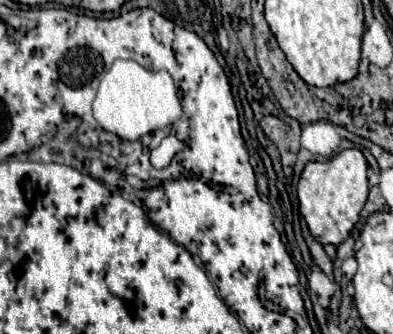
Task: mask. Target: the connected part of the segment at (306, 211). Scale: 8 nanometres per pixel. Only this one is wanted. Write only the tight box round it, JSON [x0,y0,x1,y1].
[297,148,367,244]

